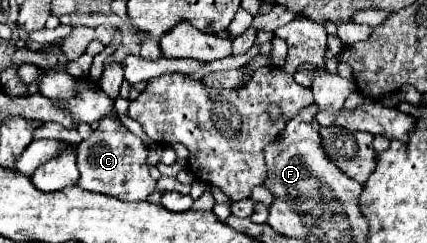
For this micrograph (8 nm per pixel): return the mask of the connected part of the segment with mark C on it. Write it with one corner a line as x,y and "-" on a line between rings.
111,113
99,121
99,127
77,149
77,167
81,173
77,185
85,191
97,191
121,201
145,201
155,191
155,181
149,175
149,167
145,167
145,159
145,143
125,129
119,117

